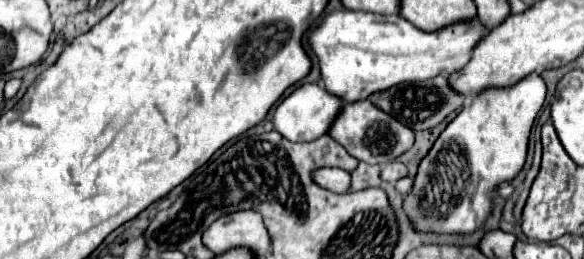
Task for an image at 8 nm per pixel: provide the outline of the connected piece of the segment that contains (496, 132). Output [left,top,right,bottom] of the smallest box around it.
[402,72,546,234]

